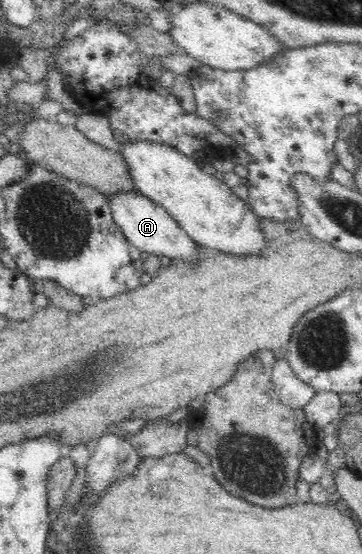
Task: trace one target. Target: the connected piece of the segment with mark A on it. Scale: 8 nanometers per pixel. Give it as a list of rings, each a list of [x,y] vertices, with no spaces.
[[[120,191],[107,196],[113,213],[114,222],[124,234],[131,246],[141,251],[152,253],[156,256],[168,256],[168,258],[197,263],[198,244],[188,237],[188,234],[179,224],[152,199],[136,191]]]

